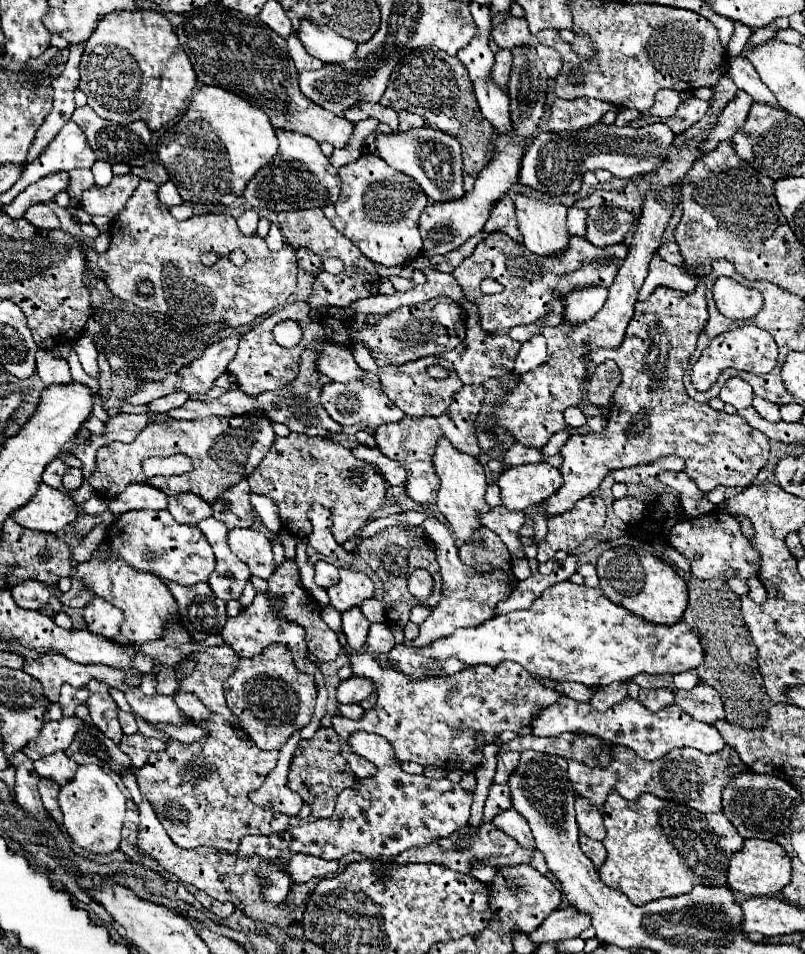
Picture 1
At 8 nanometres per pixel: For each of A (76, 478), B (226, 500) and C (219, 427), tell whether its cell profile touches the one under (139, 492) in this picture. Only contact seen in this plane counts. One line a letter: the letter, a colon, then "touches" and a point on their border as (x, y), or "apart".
A: apart
B: apart
C: touches (140, 483)

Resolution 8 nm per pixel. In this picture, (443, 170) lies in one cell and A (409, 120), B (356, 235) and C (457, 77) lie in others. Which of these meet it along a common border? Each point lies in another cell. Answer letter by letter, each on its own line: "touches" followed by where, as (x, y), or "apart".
A: touches (411, 127)
B: touches (404, 173)
C: touches (460, 150)

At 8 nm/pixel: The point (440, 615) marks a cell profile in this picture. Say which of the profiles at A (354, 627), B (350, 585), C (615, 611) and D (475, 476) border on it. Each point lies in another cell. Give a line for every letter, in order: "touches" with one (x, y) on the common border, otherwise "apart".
A: apart
B: apart
C: touches (450, 635)
D: touches (449, 530)

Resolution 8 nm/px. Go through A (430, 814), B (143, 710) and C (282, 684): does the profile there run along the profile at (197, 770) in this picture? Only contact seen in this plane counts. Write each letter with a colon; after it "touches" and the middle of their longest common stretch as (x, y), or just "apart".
A: touches (260, 834)
B: touches (178, 708)
C: touches (260, 747)

